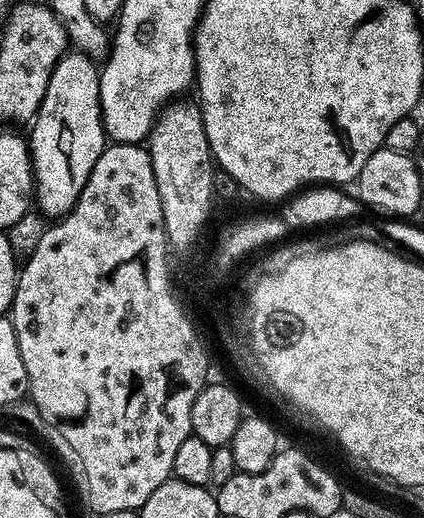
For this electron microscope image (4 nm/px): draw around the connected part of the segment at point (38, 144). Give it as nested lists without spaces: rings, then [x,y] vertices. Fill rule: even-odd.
[[[67,51],[58,60],[52,71],[52,79],[48,81],[48,91],[38,108],[38,116],[29,129],[28,144],[30,161],[34,164],[34,199],[37,208],[47,218],[61,219],[70,212],[76,199],[80,199],[80,191],[84,191],[84,183],[88,183],[92,167],[96,167],[96,159],[100,159],[108,144],[100,107],[100,69],[91,57],[77,51]]]

